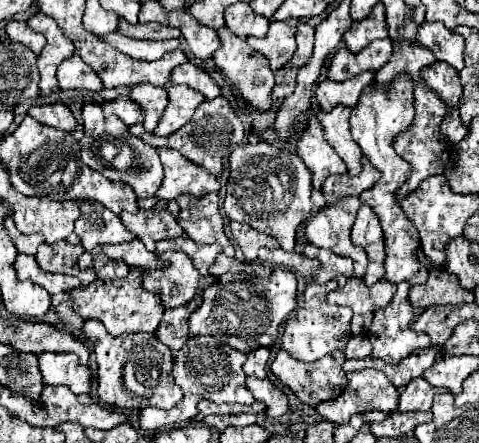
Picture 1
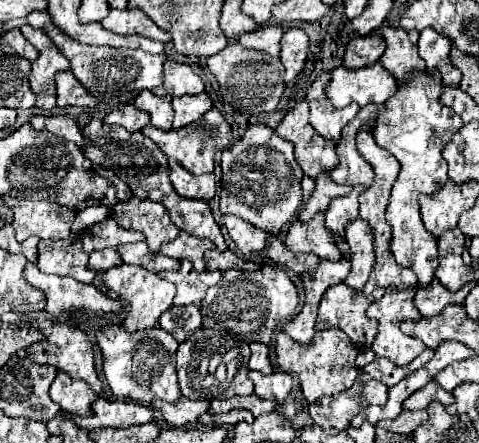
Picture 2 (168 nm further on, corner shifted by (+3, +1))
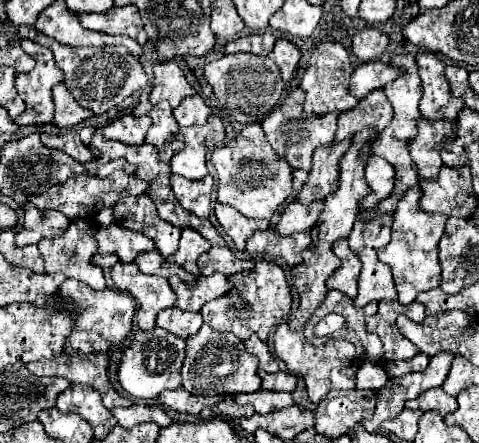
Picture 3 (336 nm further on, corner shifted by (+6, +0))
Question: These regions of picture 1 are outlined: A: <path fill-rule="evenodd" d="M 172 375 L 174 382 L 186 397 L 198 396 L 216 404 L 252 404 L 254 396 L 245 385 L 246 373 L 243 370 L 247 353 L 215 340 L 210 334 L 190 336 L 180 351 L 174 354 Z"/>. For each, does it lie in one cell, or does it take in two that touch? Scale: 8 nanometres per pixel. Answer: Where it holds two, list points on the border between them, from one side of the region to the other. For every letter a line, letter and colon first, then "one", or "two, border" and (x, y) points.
A: one

